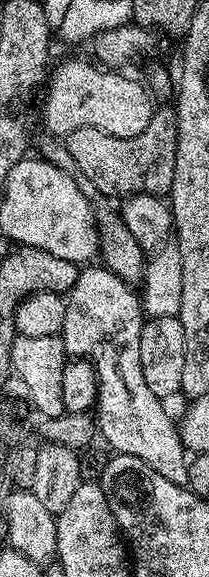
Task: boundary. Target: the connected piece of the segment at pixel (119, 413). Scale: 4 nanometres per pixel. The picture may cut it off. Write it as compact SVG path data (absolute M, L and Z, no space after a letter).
M84 266L80 268L78 278L74 282L74 286L66 293L64 305L66 306L66 318L64 325L60 331L60 336L64 342L64 351L69 357L83 358L89 360L96 371L96 381L99 382L98 394L96 395L95 415L98 417L98 436L104 439L113 449L113 453L121 456L133 456L142 462L146 462L146 466L150 466L150 470L158 470L158 474L162 474L162 478L166 478L166 482L174 482L175 484L187 485L188 482L188 462L189 453L186 451L184 444L180 441L180 429L175 419L168 417L168 412L164 409L165 401L159 396L155 396L150 390L150 386L146 386L146 378L142 375L142 354L138 354L138 342L142 338L142 326L145 322L144 309L142 307L141 297L138 295L137 289L133 285L127 284L122 278L118 278L118 274L114 274L110 269L103 266Z

